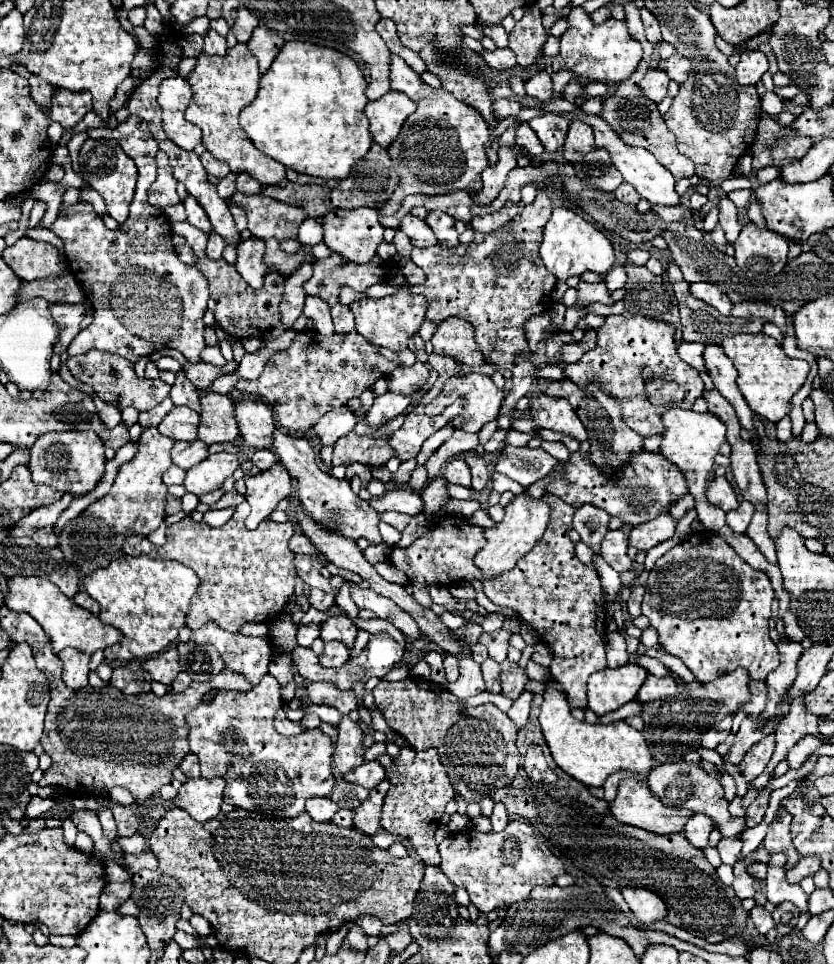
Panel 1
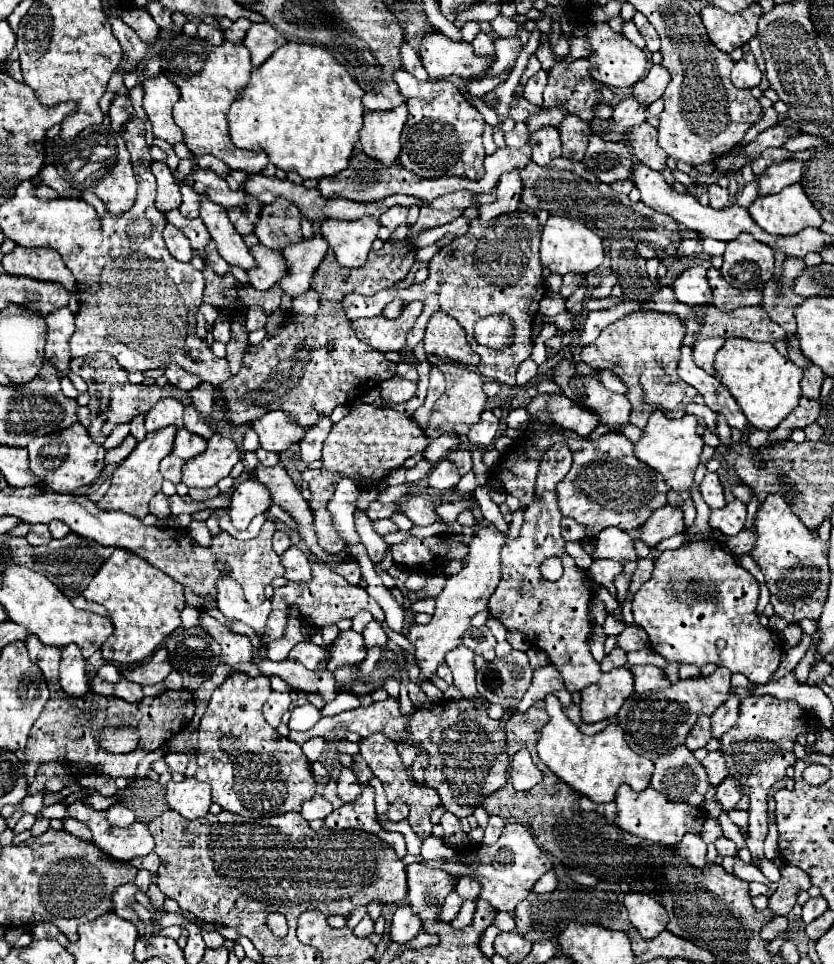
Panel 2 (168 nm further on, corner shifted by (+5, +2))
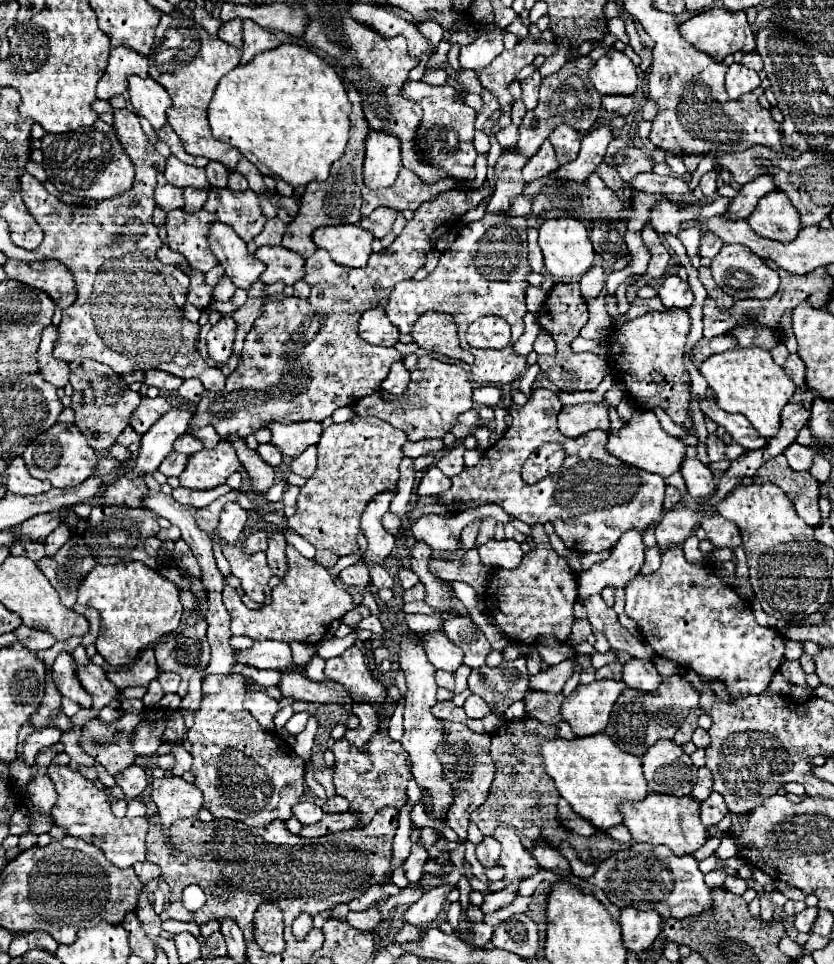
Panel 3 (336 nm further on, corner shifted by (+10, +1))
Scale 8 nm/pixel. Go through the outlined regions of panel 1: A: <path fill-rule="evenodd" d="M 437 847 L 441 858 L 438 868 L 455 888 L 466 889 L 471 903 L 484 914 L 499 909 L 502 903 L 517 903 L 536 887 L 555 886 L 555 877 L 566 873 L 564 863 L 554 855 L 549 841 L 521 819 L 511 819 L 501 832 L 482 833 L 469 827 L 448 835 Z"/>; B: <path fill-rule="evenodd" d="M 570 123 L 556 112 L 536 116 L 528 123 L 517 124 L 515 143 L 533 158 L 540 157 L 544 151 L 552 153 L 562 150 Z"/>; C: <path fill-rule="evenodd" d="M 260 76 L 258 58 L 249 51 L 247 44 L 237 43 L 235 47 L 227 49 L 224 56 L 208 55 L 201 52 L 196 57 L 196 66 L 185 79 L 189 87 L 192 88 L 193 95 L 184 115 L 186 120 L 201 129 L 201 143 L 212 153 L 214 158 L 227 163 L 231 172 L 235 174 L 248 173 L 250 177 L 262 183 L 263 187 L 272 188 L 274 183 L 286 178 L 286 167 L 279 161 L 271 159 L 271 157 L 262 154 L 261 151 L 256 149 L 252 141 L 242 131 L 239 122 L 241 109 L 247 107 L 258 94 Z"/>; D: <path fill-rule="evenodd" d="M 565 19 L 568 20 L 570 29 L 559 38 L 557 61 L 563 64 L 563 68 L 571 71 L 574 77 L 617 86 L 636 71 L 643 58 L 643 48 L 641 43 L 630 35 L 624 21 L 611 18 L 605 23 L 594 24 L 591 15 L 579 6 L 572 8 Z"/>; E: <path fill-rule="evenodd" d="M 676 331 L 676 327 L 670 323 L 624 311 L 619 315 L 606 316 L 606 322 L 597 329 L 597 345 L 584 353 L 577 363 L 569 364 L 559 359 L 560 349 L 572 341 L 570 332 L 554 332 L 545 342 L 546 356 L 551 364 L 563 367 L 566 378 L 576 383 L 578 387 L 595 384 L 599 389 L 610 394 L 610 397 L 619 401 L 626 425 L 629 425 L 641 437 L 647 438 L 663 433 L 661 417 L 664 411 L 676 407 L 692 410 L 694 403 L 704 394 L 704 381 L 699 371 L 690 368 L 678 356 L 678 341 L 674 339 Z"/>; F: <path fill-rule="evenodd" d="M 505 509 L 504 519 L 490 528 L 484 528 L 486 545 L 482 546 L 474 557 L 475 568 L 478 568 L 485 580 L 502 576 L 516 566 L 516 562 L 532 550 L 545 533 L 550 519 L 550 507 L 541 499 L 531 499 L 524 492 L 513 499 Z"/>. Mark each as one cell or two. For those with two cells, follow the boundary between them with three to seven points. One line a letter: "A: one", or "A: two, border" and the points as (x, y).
A: one
B: two, border (528, 123), (537, 137), (545, 150)
C: one
D: one
E: one
F: one

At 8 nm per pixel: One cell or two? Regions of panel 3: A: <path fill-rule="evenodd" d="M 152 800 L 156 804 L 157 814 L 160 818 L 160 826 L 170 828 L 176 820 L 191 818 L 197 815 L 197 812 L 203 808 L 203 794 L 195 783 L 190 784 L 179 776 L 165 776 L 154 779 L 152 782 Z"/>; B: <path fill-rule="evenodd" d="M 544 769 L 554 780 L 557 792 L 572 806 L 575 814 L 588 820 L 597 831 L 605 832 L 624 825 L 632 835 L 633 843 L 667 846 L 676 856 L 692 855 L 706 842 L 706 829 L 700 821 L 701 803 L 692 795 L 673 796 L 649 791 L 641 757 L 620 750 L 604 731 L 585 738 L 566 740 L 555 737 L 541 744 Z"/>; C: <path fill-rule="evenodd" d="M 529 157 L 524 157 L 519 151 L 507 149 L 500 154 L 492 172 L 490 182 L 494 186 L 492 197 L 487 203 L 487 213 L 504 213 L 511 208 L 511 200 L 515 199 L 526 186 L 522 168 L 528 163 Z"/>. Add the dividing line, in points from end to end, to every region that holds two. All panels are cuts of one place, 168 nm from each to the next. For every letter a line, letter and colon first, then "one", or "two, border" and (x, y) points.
A: one
B: two, border (649, 791), (643, 799), (629, 800), (618, 807), (623, 824)
C: one

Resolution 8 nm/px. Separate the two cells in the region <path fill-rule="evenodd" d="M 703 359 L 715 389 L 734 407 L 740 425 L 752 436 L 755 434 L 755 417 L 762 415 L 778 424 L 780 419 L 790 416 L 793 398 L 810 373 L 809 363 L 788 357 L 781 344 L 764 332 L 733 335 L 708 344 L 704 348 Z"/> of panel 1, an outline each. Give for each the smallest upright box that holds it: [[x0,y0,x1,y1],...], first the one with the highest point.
[[720,332,810,424],[703,342,755,436]]

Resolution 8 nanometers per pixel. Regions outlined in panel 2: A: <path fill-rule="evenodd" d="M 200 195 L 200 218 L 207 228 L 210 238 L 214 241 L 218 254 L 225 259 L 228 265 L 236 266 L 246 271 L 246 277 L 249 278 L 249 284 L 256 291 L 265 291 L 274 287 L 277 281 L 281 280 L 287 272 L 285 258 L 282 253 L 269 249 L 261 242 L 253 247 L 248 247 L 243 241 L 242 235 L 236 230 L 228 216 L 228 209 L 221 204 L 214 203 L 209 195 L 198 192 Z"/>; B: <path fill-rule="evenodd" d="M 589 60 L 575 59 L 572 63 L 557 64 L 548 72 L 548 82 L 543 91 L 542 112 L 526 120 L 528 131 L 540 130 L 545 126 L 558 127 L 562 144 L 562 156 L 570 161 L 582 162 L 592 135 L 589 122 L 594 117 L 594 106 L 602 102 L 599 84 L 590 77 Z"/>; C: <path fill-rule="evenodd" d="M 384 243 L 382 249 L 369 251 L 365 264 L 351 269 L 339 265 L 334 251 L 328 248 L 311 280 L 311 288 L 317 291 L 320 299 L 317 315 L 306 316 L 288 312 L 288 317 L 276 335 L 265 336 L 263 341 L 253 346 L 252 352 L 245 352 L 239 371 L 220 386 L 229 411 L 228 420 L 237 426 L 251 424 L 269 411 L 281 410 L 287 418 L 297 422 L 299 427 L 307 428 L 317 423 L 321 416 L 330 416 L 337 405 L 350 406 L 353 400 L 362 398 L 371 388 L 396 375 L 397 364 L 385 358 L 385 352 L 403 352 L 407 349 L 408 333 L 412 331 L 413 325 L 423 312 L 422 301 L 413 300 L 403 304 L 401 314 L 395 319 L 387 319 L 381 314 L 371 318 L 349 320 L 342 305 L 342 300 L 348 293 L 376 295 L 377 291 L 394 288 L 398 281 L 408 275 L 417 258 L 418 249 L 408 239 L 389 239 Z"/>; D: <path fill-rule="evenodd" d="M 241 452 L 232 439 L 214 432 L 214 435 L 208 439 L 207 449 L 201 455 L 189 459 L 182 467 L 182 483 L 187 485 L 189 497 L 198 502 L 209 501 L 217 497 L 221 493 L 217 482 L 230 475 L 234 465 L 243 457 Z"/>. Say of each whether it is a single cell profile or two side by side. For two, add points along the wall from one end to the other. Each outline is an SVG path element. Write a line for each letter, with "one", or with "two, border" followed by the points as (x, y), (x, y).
A: two, border (249, 247), (248, 251), (255, 265), (246, 271)
B: two, border (588, 122), (574, 113), (569, 113), (558, 126)
C: two, border (350, 320), (349, 323), (353, 333), (384, 354)
D: two, border (216, 486), (202, 487), (188, 488)

